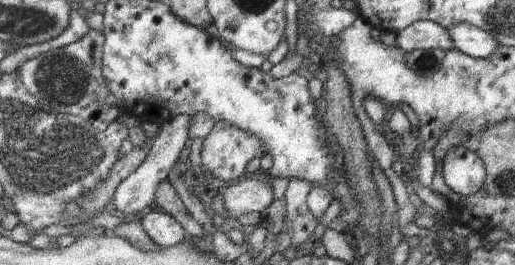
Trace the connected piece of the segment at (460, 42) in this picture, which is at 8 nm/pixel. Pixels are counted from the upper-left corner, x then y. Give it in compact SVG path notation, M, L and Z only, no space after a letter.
M459 23L449 27L447 35L453 41L453 50L459 50L465 55L479 59L491 57L498 45L491 33L469 23Z

